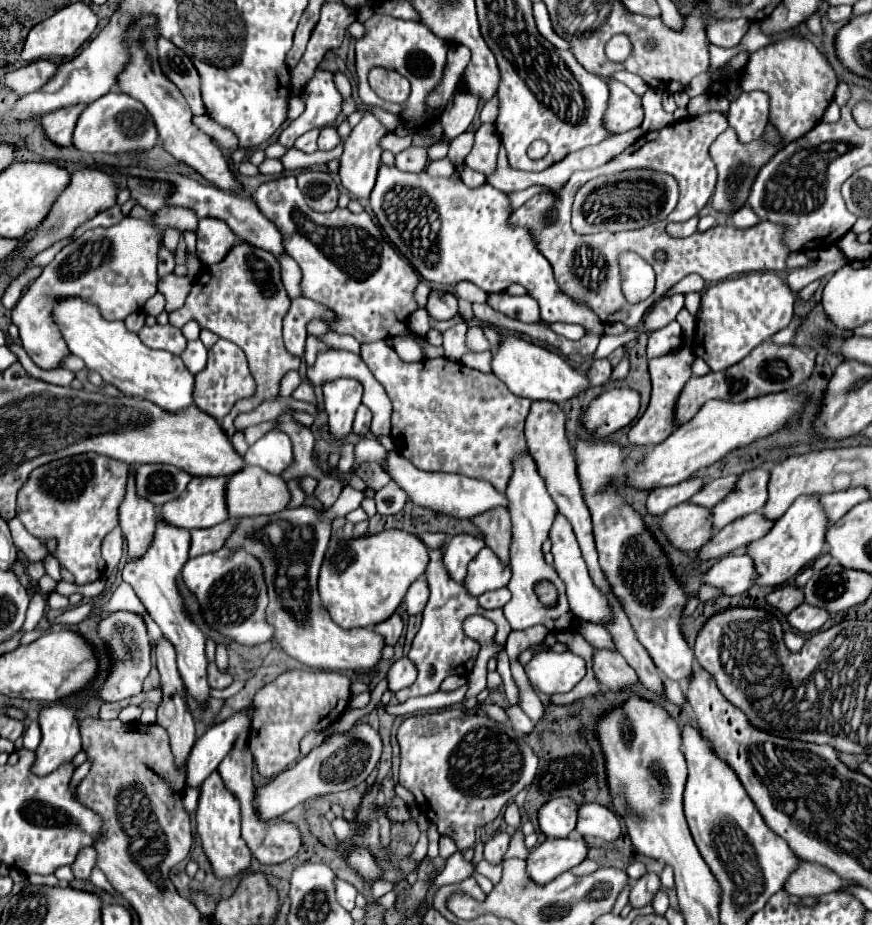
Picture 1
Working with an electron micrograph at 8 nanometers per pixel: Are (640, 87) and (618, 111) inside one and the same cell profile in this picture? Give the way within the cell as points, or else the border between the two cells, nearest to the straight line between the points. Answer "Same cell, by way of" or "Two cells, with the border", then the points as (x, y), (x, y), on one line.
Two cells, with the border (613, 76), (615, 79), (617, 79), (617, 81), (624, 83), (629, 89), (631, 89), (631, 91), (633, 91), (635, 95), (641, 97)

